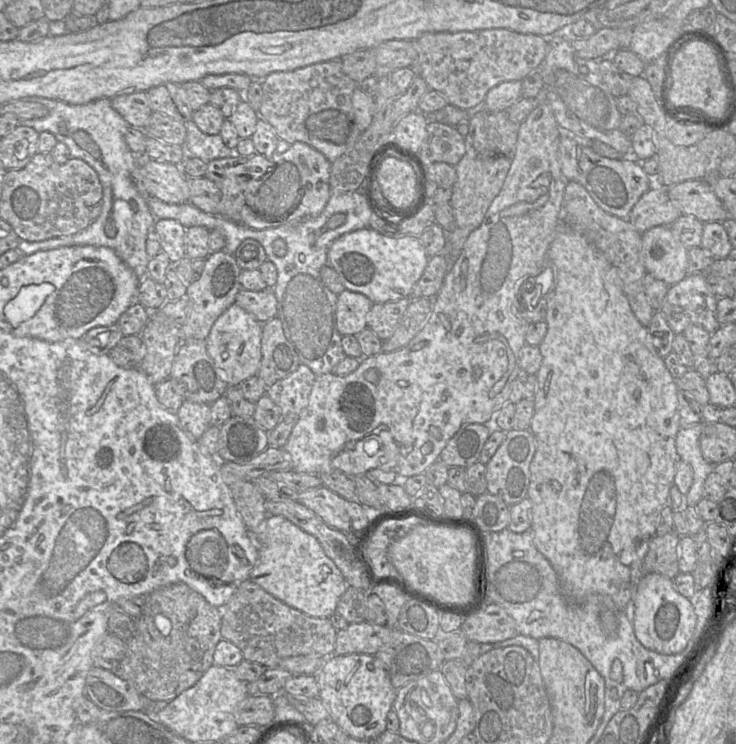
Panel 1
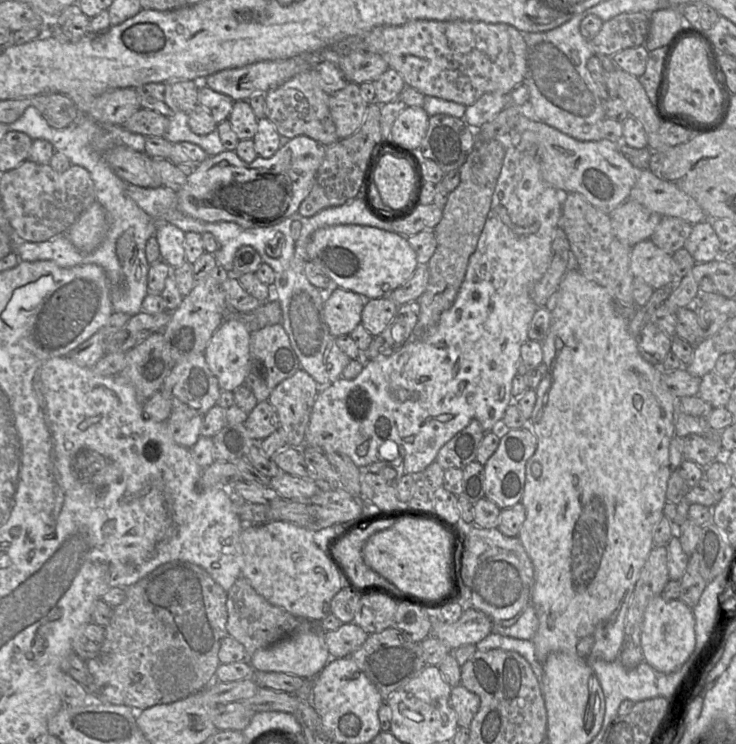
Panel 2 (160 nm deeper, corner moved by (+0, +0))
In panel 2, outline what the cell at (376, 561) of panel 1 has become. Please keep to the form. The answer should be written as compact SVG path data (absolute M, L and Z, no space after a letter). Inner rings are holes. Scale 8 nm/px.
M394 520L377 521L366 528L354 530L333 544L334 559L355 586L373 585L391 593L400 593L395 585L366 565L363 559L363 548L368 539L375 533L393 526L394 523Z

